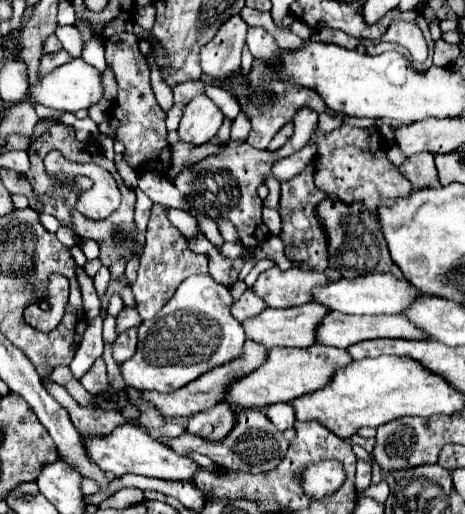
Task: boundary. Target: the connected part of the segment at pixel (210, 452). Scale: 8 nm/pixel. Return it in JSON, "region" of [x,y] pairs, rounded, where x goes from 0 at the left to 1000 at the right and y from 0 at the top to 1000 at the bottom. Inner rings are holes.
{"region":[[[520,796],[512,804],[512,823],[508,823],[503,839],[469,862],[443,858],[443,854],[434,854],[426,846],[409,846],[409,842],[396,842],[378,854],[370,854],[370,850],[344,850],[344,854],[353,862],[361,862],[378,881],[391,881],[400,889],[409,881],[447,885],[456,897],[465,897],[482,912],[525,916],[525,920],[576,920],[581,912],[594,912],[602,905],[606,889],[619,877],[619,858],[611,854],[611,846],[598,835],[589,835],[589,827],[581,827],[581,815],[555,796]]]}

